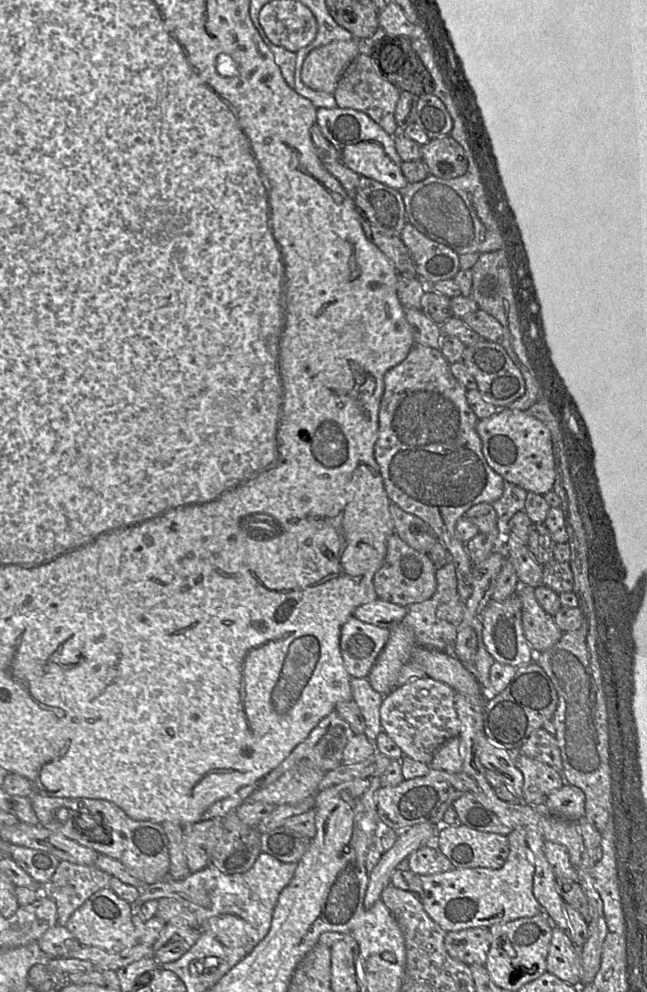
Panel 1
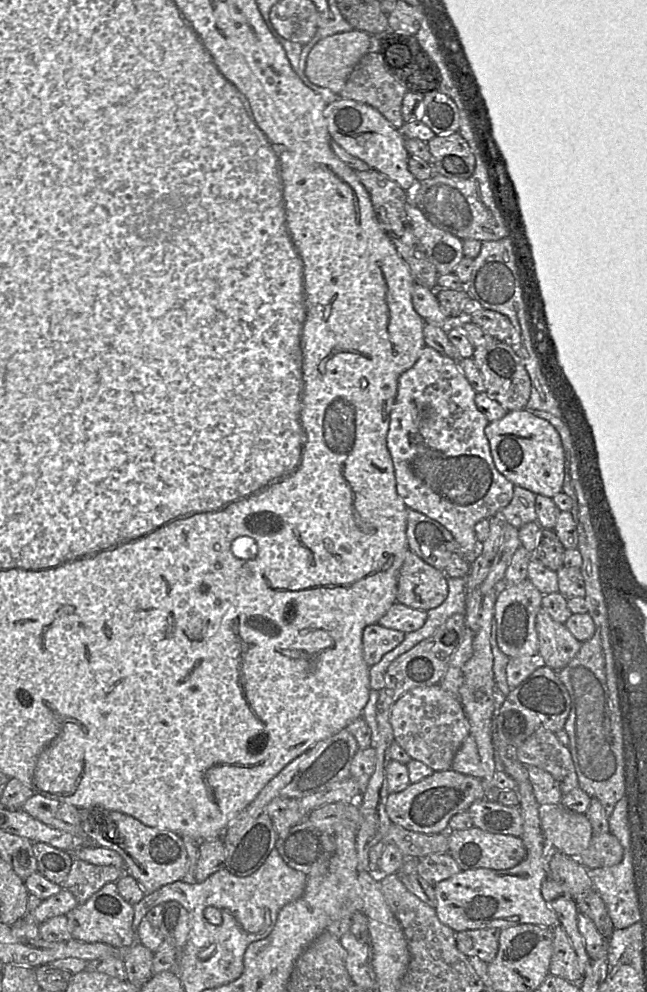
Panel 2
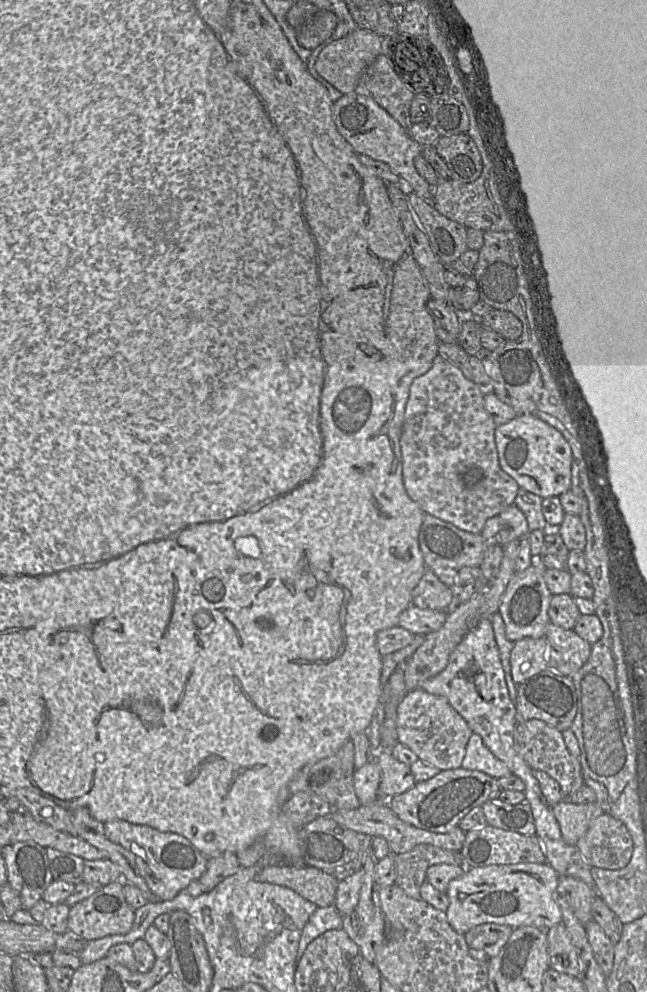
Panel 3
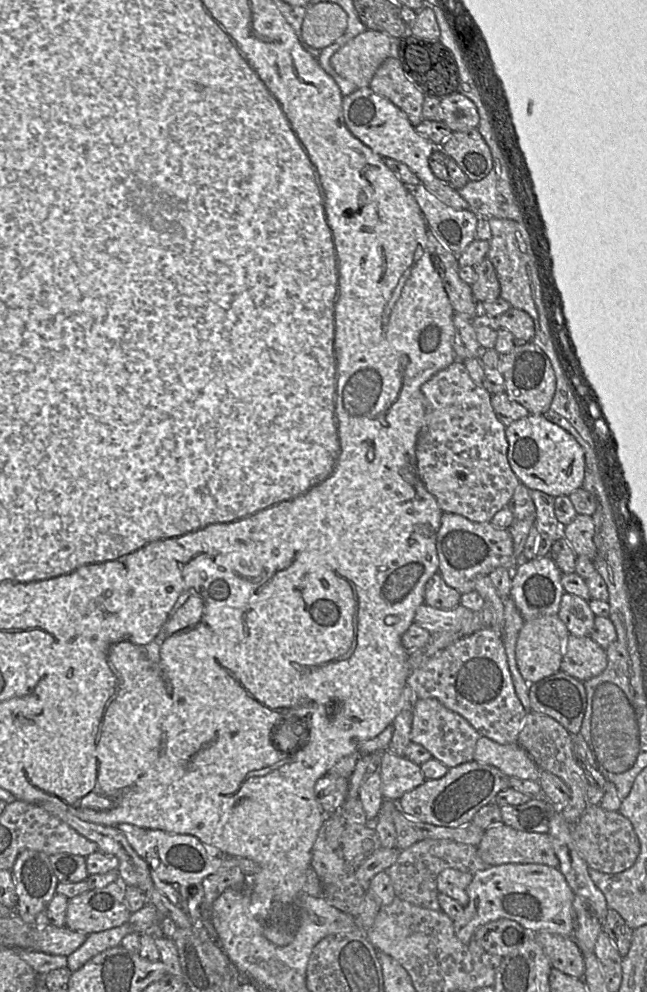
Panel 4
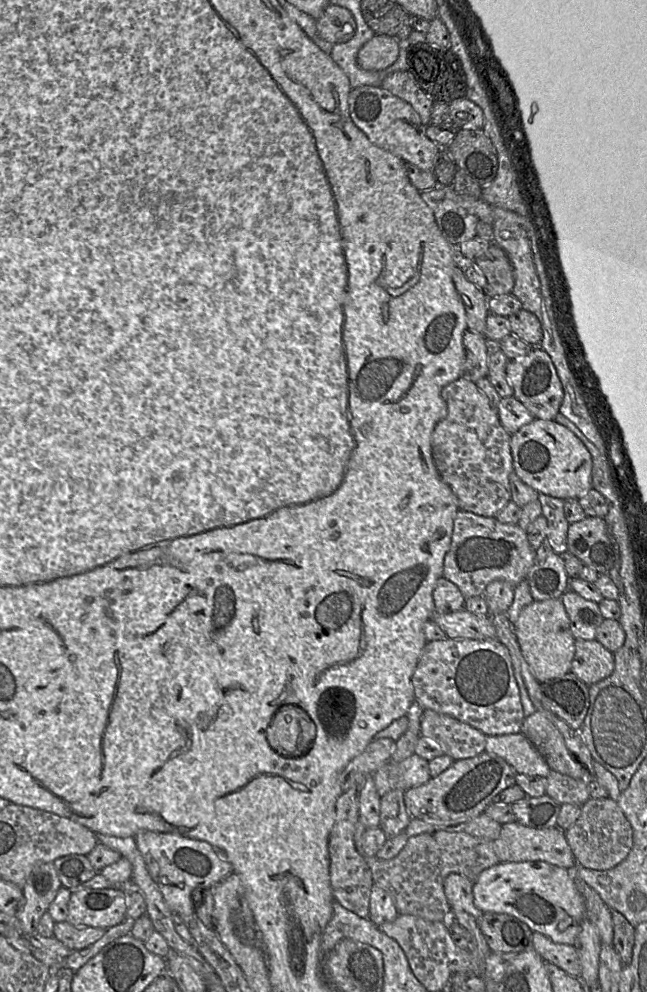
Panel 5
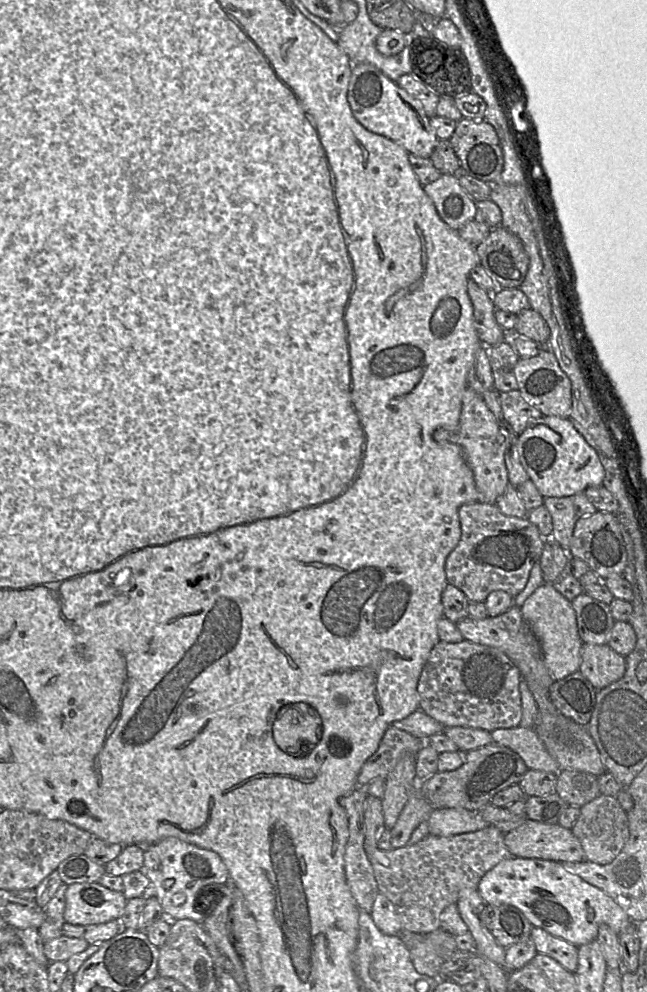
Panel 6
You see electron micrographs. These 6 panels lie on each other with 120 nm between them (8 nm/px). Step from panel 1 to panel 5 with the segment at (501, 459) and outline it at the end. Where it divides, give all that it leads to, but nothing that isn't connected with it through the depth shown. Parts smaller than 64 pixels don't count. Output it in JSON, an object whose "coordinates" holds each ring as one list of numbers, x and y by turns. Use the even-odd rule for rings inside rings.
{"coordinates":[[535,418,511,435,513,471,538,493,555,498,579,498,592,489,592,458,582,441,554,420]]}

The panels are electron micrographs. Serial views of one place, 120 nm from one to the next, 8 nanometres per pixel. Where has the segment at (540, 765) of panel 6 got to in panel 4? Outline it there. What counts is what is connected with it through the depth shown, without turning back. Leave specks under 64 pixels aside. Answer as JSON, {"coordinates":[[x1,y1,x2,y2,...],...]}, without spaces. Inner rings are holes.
{"coordinates":[[482,735,477,740,473,761,495,766,509,777,532,781,538,781,542,771,517,742,502,745]]}

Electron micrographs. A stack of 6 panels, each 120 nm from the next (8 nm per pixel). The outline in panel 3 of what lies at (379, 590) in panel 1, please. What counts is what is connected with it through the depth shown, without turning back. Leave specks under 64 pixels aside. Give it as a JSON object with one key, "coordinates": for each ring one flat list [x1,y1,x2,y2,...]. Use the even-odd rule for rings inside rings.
{"coordinates":[[429,568,412,591,411,604,430,610,446,610,452,603,455,590,444,584]]}

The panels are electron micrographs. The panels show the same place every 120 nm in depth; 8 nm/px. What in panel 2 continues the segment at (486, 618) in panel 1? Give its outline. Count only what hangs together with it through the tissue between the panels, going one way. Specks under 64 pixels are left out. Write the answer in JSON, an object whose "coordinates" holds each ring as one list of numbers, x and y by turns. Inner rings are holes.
{"coordinates":[[528,579,513,585,502,585,494,606,497,644,508,657,533,656,538,653,536,617,542,609,543,594]]}

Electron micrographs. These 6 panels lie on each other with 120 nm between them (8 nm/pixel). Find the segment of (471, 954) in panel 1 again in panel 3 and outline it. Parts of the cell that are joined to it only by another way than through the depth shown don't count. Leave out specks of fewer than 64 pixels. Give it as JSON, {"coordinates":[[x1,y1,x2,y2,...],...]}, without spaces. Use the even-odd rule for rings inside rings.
{"coordinates":[[485,923,470,929,464,938,469,948,482,950,493,958,505,946,513,930,510,926]]}

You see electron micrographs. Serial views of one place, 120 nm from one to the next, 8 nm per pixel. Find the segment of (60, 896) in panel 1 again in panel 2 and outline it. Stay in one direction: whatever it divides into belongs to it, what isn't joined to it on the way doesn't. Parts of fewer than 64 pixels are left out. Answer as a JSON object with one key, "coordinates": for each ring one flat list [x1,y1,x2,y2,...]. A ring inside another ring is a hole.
{"coordinates":[[74,859,61,886,75,896,78,904,83,904,105,884,116,882,123,873,124,870,114,866,95,865]]}

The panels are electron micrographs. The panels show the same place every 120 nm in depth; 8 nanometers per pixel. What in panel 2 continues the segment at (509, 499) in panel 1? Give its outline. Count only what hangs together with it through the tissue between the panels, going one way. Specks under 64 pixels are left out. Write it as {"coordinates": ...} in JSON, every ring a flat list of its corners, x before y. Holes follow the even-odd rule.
{"coordinates":[[515,485,510,503,501,509,496,516,516,528,529,522,536,522,536,496,533,492]]}

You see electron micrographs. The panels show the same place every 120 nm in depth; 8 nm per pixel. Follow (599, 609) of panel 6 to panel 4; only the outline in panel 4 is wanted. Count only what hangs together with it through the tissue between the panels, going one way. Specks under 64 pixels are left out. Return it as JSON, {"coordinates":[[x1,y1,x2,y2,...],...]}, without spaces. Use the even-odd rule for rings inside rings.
{"coordinates":[[566,591,562,595,557,616,571,635,589,636,596,615,590,609,588,601]]}

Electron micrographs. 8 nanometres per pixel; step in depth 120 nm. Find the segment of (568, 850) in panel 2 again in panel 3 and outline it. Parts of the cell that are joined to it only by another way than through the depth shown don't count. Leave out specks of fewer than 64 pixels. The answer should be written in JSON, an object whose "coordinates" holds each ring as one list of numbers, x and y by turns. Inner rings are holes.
{"coordinates":[[566,799,561,800,552,808,562,837,569,845,576,845,587,831,590,823,605,812,597,802,578,804]]}

